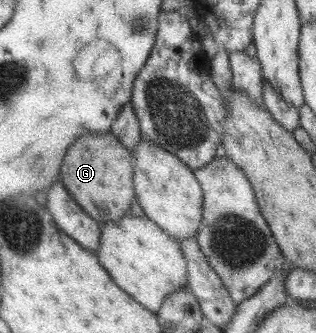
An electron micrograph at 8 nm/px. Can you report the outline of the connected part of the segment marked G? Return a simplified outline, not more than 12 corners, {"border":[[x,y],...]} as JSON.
{"border":[[110,132],[86,133],[59,180],[99,225],[135,200],[132,152]]}

